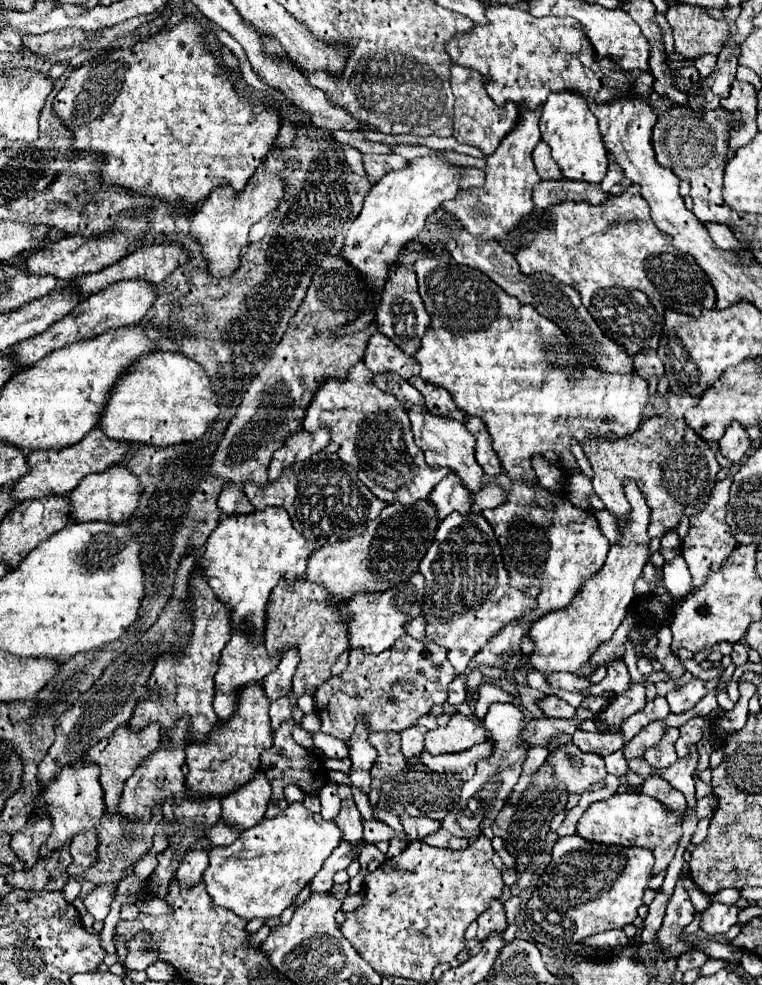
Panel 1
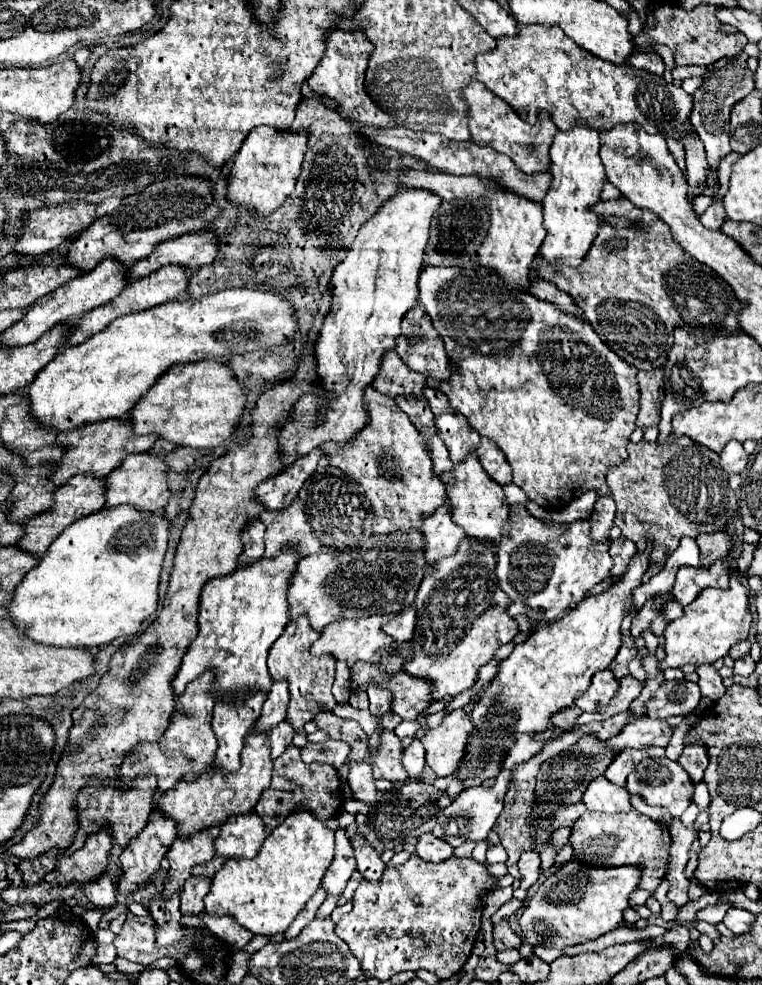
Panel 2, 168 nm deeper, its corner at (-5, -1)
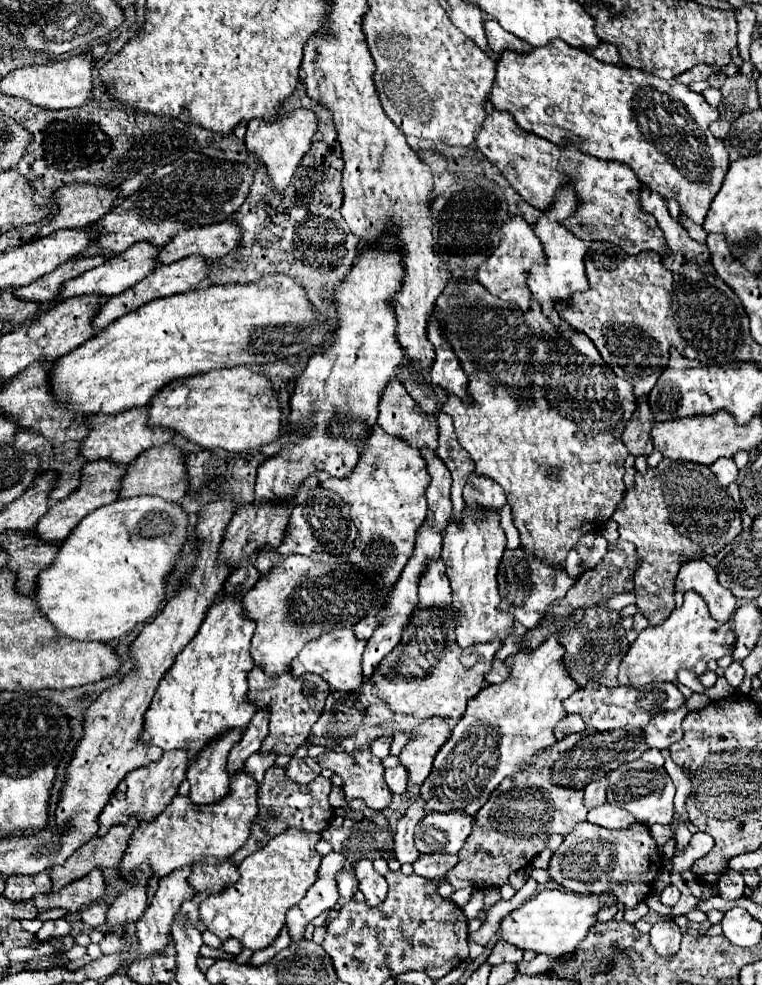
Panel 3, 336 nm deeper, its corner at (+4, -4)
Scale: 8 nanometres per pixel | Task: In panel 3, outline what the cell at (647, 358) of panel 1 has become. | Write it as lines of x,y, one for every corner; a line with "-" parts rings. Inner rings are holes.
648,395
636,399
636,411
622,433
622,441
634,457
636,455
650,455
654,451
652,435
650,435
654,421
652,421
652,409
650,409
646,397

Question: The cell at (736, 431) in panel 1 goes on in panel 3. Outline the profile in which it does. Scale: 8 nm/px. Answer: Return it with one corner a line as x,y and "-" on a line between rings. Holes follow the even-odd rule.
720,457
716,463
710,465
710,469
712,469
712,473
718,477
718,481
724,487
728,487
730,483
734,483
736,477
738,477
738,467
736,467
734,459
728,459
728,457

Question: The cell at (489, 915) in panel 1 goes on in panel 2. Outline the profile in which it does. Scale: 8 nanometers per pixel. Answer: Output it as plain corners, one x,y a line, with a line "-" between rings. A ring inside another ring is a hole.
501,922
499,926
493,928
493,938
495,938
495,948
497,950
507,950
507,948
521,948
521,938
509,928
507,922

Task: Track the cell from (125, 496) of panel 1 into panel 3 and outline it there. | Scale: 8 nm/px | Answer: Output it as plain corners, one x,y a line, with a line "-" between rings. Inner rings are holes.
168,443
160,447
152,447
136,457
126,469
126,477
120,481
120,499
130,499
130,497
140,497
140,495
150,495
150,497
160,497
168,503
180,501
184,491
186,491
186,475
184,475
184,453
180,447

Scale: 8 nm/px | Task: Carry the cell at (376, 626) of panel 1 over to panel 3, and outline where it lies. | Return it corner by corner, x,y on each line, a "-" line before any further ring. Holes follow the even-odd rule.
334,629
330,633
320,635
318,639
304,645
304,649
292,659
292,675
300,677
304,673
318,673
334,691
356,691
362,685
362,669
360,659
366,641
354,635
354,629

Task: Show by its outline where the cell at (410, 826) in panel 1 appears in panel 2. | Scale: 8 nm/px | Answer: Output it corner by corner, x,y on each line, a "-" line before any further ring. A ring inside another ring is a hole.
431,832
423,834
415,846
415,854
425,862
443,862
453,856
453,848
439,838
435,838

